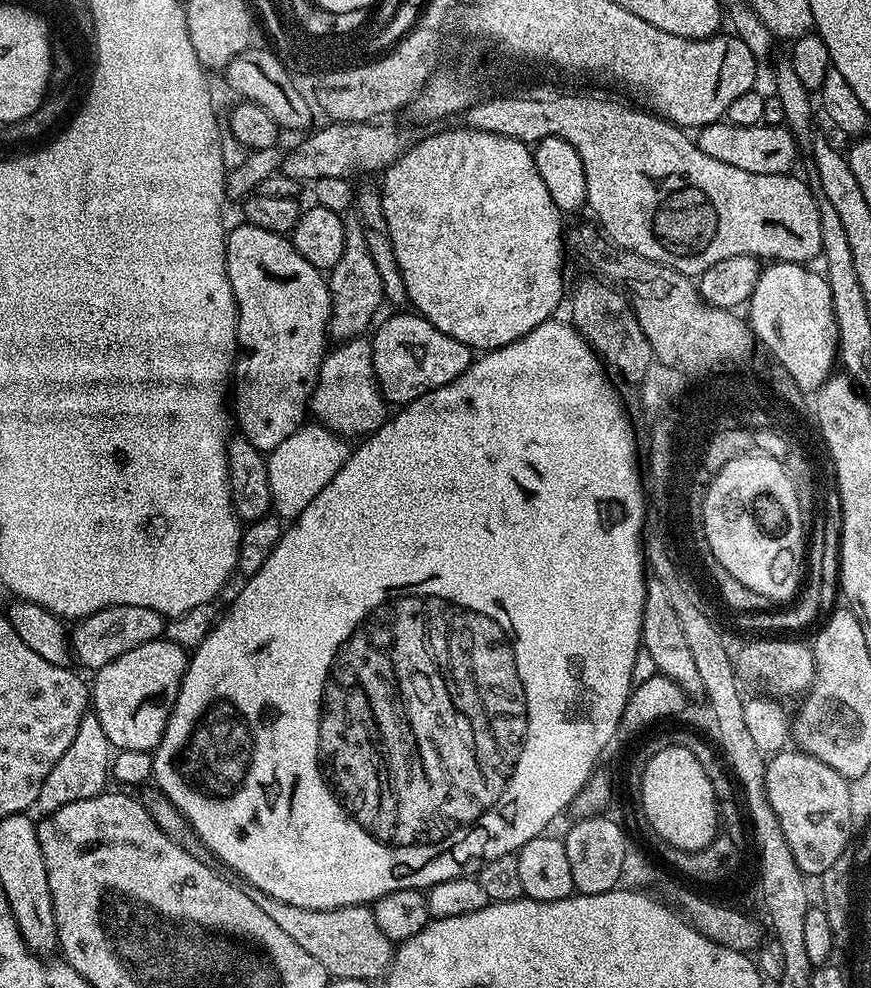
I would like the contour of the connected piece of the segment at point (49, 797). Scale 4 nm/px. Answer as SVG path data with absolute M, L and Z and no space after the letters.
M85 714L82 722L78 722L78 734L74 734L74 742L66 749L66 754L54 762L54 770L46 774L42 790L34 805L41 817L49 816L54 810L66 806L70 802L78 802L82 798L94 798L102 794L110 784L110 769L114 749L106 738L106 730L102 730L102 722L98 722L95 714Z

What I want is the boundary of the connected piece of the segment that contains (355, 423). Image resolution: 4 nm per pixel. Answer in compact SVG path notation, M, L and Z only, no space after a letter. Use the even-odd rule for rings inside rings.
M357 338L337 343L335 347L325 355L320 367L316 388L312 392L310 412L325 428L337 432L339 436L363 438L379 430L390 416L390 405L376 382L372 341Z

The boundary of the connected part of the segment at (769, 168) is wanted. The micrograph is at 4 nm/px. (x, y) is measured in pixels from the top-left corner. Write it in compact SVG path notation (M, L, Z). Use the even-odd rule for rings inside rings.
M717 122L699 129L694 139L702 154L710 154L710 158L718 158L718 162L726 162L729 166L738 166L738 170L750 170L750 174L783 176L791 173L798 164L796 140L786 126L765 123L734 126L727 122Z

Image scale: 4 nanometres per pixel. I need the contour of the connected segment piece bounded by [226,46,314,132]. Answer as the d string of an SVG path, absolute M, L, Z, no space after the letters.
M257 46L249 47L247 52L239 52L228 64L226 75L228 84L237 92L237 97L253 100L281 129L296 132L299 128L304 128L312 120L313 105L296 89L296 84L292 81L292 76L287 72L285 61L277 55L275 51L263 52Z

